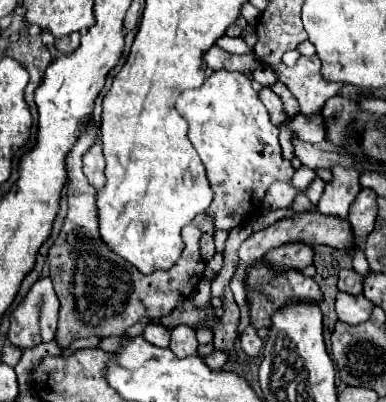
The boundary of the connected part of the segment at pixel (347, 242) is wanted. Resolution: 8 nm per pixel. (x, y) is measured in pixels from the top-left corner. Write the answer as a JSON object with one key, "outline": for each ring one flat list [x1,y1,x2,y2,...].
{"outline":[[306,212,306,214,294,214,294,218,290,220,280,220,268,228,264,228,262,232,252,234,250,238,246,238,238,250,240,262,244,262,246,266,254,266,258,260,262,260,266,256,266,252,280,248,284,244,292,244,292,242,304,242,308,246,318,246,318,244,328,244,332,248,340,248,340,250,352,250,354,246,354,234,352,234,352,226,348,220,332,220,330,216,320,216,320,212]]}

